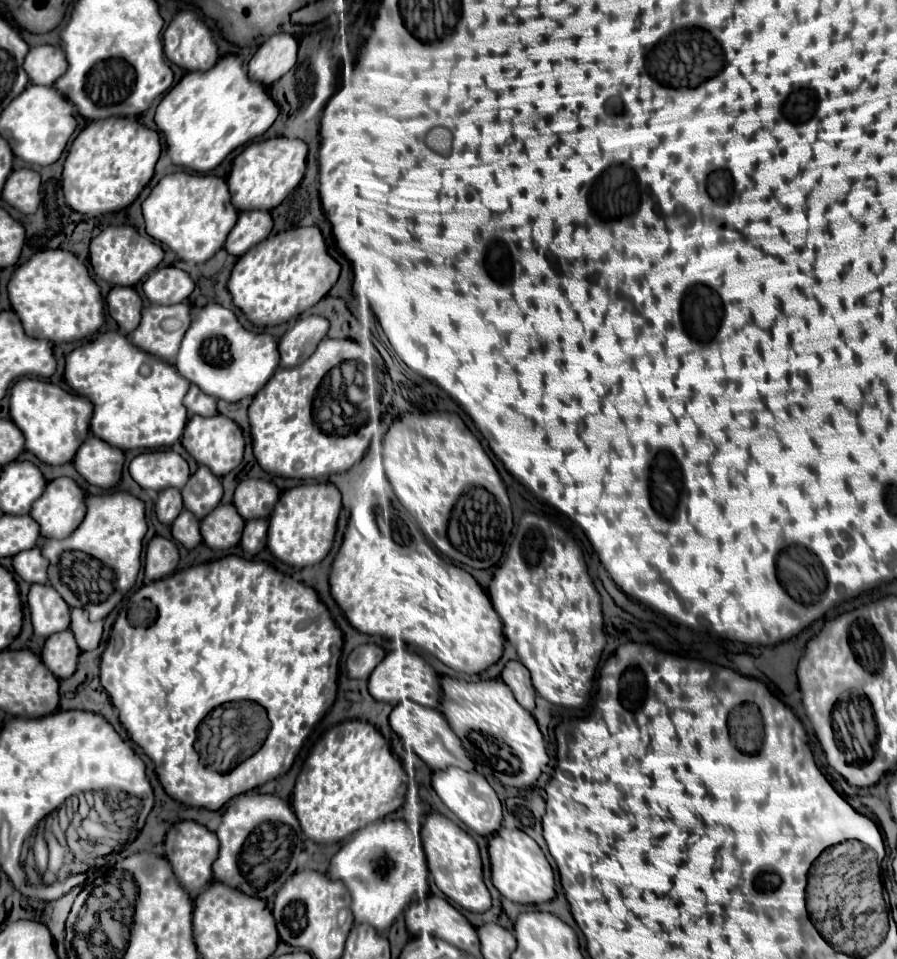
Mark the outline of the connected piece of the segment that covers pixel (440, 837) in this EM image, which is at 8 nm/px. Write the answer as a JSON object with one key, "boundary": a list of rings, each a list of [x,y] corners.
{"boundary":[[[441,813],[427,815],[421,827],[421,841],[433,881],[441,889],[441,893],[451,903],[471,913],[485,913],[491,907],[491,895],[483,883],[483,867],[481,867],[481,855],[477,843],[461,827],[457,827]]]}

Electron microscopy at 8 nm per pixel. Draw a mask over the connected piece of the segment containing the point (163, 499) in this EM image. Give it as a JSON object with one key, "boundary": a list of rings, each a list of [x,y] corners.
{"boundary":[[[165,489],[159,493],[155,513],[161,523],[173,525],[173,521],[177,519],[177,513],[181,513],[181,509],[183,509],[183,499],[177,489]]]}

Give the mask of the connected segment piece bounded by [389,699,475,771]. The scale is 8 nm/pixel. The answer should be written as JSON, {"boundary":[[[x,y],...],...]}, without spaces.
{"boundary":[[[401,701],[399,705],[393,707],[391,715],[389,715],[389,725],[395,731],[395,735],[401,739],[401,743],[409,749],[413,749],[413,753],[425,761],[425,765],[431,771],[443,771],[447,767],[461,767],[465,771],[473,771],[475,769],[475,761],[473,757],[469,757],[469,753],[465,751],[463,743],[459,741],[459,737],[451,731],[447,719],[429,707],[423,707],[415,701]]]}

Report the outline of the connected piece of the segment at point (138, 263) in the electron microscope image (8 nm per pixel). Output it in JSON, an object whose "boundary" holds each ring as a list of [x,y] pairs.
{"boundary":[[[119,225],[119,227],[107,227],[103,229],[93,241],[91,241],[91,255],[89,255],[91,267],[97,277],[111,285],[123,285],[123,287],[135,287],[145,275],[157,269],[157,265],[163,261],[163,249],[137,235],[135,227]]]}

